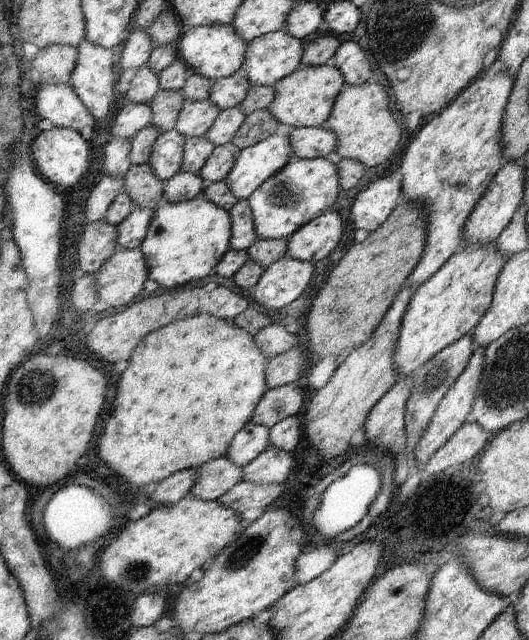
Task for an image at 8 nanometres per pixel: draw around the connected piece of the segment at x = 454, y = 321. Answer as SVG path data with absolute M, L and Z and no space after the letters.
M497 240L475 247L467 244L423 285L416 286L395 346L393 366L397 379L415 374L435 354L472 333L490 308L497 278L507 261L508 256L497 250Z

